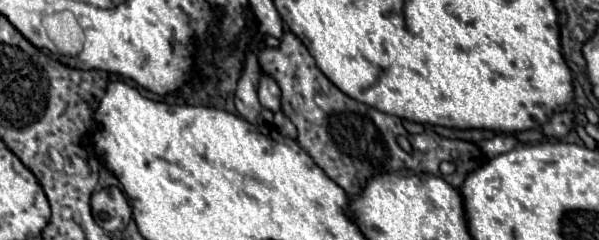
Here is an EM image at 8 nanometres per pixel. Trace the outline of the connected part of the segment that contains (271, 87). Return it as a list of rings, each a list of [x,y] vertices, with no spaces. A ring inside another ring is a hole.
[[[263,72],[261,74],[261,80],[259,80],[259,100],[265,108],[277,112],[281,110],[281,90],[279,90],[279,84],[267,74]]]

